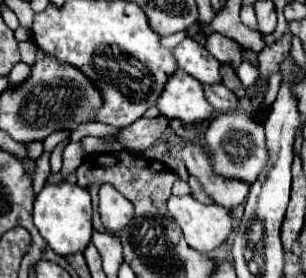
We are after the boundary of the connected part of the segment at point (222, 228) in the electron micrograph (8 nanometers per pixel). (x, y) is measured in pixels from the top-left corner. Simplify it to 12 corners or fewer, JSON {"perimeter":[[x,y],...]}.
{"perimeter":[[172,195],[168,209],[188,245],[210,253],[230,237],[222,205]]}

